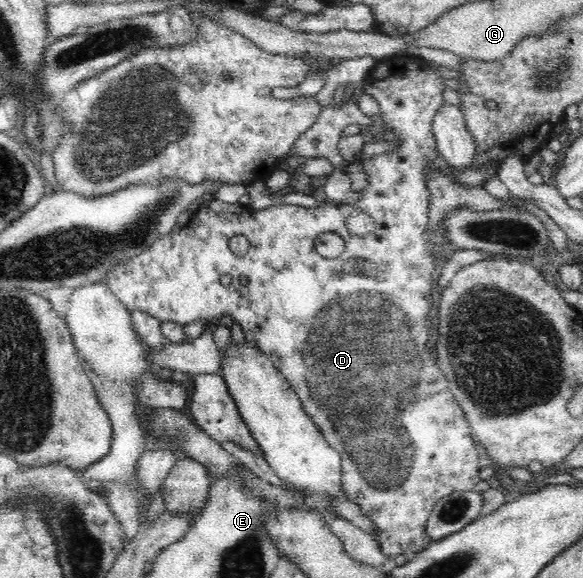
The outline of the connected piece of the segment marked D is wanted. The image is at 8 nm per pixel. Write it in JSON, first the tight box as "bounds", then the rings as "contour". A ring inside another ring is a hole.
{"bounds":[104,54,485,560],"contour":[[[398,54],[378,60],[375,69],[364,80],[362,89],[363,92],[373,96],[378,101],[379,120],[384,121],[398,136],[400,145],[384,155],[378,155],[365,161],[360,158],[358,162],[354,162],[360,163],[369,176],[369,185],[360,191],[359,202],[346,205],[321,204],[314,208],[294,206],[294,204],[276,204],[276,206],[270,206],[270,208],[264,208],[264,210],[255,210],[240,203],[226,204],[214,198],[211,202],[202,203],[189,224],[180,229],[179,232],[174,231],[168,236],[164,236],[164,238],[158,238],[142,254],[138,254],[130,260],[118,264],[116,268],[112,268],[104,280],[109,289],[126,305],[126,308],[147,312],[147,314],[160,321],[170,320],[186,325],[191,322],[198,322],[198,320],[206,320],[207,322],[213,318],[222,319],[222,316],[230,316],[238,322],[245,334],[245,340],[255,344],[264,354],[268,355],[273,365],[288,379],[288,382],[296,391],[298,399],[302,401],[302,407],[306,409],[306,413],[318,426],[323,439],[328,442],[331,448],[340,453],[343,473],[342,491],[346,493],[346,499],[360,505],[362,513],[370,517],[370,521],[376,524],[378,534],[372,535],[381,545],[382,551],[388,555],[388,560],[394,560],[398,554],[406,554],[408,560],[410,560],[416,553],[426,550],[432,544],[432,539],[427,535],[425,524],[438,500],[452,494],[452,492],[473,490],[482,480],[485,472],[478,461],[479,453],[475,448],[475,440],[471,436],[471,427],[467,422],[467,416],[457,404],[452,391],[450,391],[450,383],[446,380],[446,376],[442,374],[440,366],[436,364],[432,352],[428,350],[424,354],[424,346],[428,344],[428,338],[439,338],[439,333],[436,330],[438,322],[432,322],[433,328],[428,330],[430,328],[431,309],[436,305],[437,295],[434,294],[435,283],[432,281],[432,272],[436,270],[436,264],[434,263],[436,256],[434,244],[436,242],[434,242],[433,236],[430,236],[430,223],[428,223],[431,200],[430,191],[428,191],[428,185],[426,185],[426,170],[430,168],[432,160],[438,156],[439,152],[438,143],[436,143],[436,137],[434,137],[434,131],[432,131],[432,122],[434,122],[438,110],[447,102],[442,93],[444,88],[446,88],[444,78],[440,76],[438,68],[432,62],[405,58],[404,55]],[[355,211],[364,211],[373,218],[374,230],[366,236],[352,235],[346,227],[350,214]],[[322,232],[334,232],[343,238],[345,249],[341,255],[336,258],[325,258],[318,254],[314,240]],[[237,234],[246,236],[250,243],[247,253],[242,257],[232,253],[228,247],[228,240]],[[222,274],[230,274],[232,280],[230,285],[220,283],[219,276],[222,276]],[[240,276],[246,276],[249,283],[245,286],[241,285]]]}

